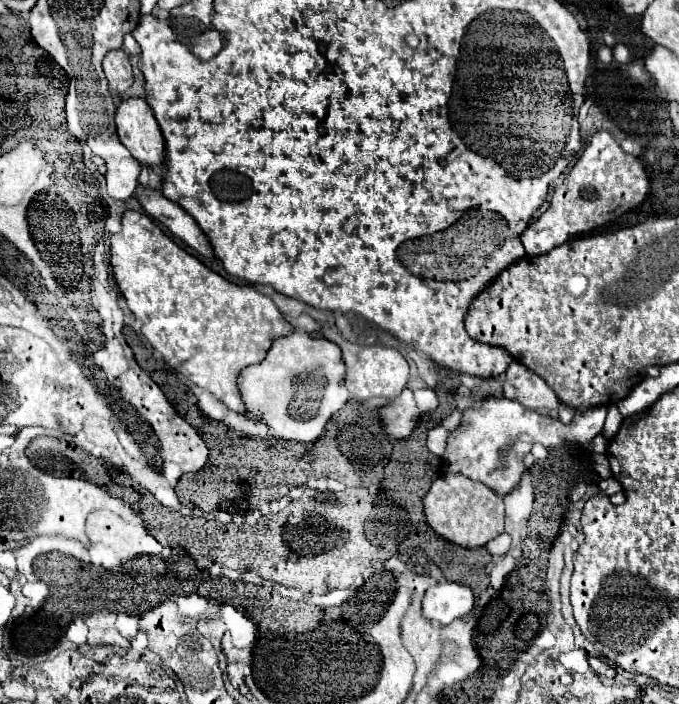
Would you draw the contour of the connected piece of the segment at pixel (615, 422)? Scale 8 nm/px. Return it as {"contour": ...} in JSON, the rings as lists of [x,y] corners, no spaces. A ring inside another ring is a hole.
{"contour":[[[608,407],[604,433],[606,435],[616,435],[618,433],[618,427],[620,427],[620,411],[618,411],[618,407]]]}

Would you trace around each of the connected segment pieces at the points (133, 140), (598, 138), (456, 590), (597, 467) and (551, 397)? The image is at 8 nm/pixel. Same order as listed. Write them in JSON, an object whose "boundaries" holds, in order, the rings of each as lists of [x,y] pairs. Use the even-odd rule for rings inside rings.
{"boundaries":[[[[130,97],[118,105],[116,133],[136,161],[148,167],[162,167],[164,137],[144,99]]],[[[596,131],[572,171],[554,189],[548,211],[536,217],[520,235],[526,255],[544,255],[550,249],[566,243],[570,237],[588,233],[612,221],[616,209],[624,213],[638,207],[644,201],[648,189],[650,181],[642,161],[624,153],[608,131]]],[[[438,583],[424,593],[422,617],[430,623],[448,625],[464,617],[474,607],[474,593],[470,587],[458,583]]],[[[592,455],[594,459],[594,471],[600,475],[600,479],[608,479],[610,473],[610,465],[608,465],[608,457],[606,455]]],[[[512,361],[506,369],[504,381],[504,397],[518,401],[528,409],[556,409],[558,397],[546,385],[544,379],[534,375],[528,367],[518,361]]]]}

